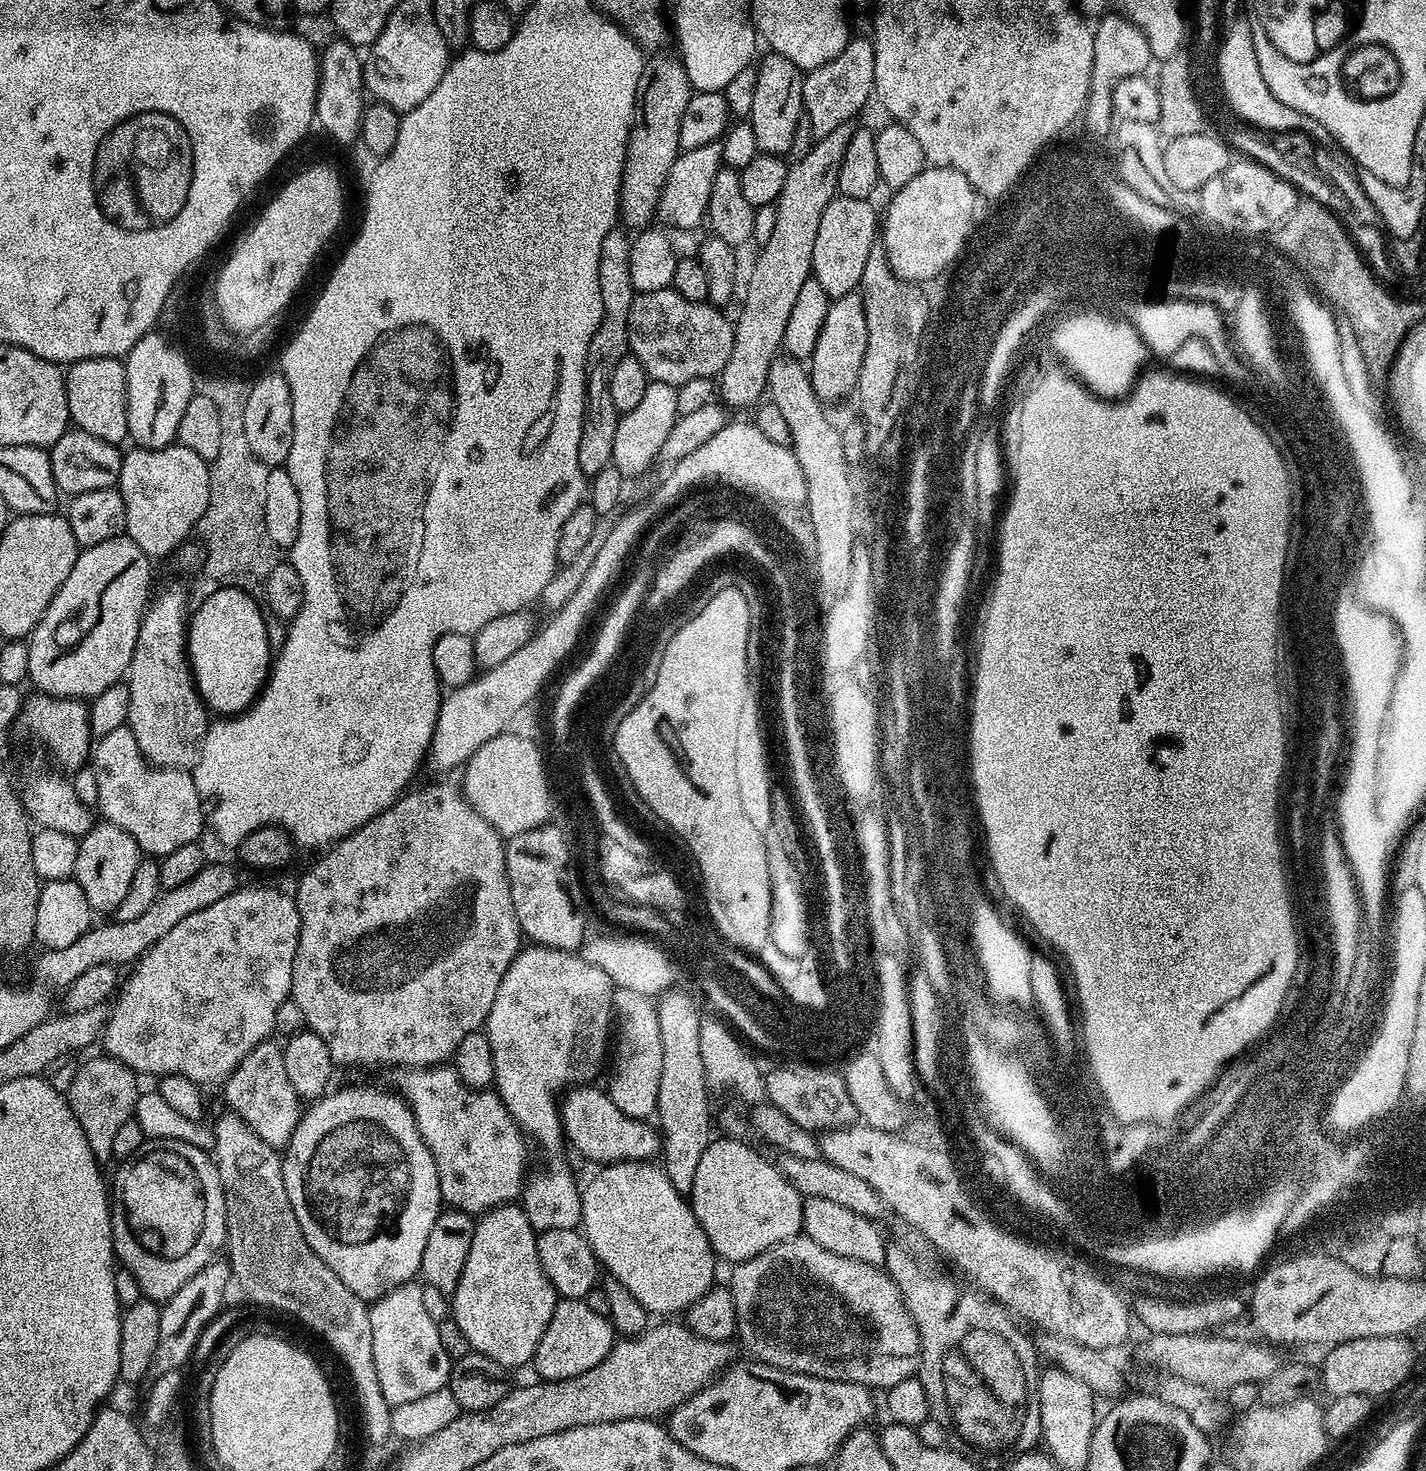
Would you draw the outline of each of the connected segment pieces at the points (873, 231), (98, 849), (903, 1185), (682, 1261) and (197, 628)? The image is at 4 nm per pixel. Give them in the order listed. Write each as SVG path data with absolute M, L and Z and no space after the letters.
M837 195L836 199L826 206L822 214L822 226L818 226L818 239L814 241L814 258L812 259L812 276L826 290L830 298L844 296L847 292L857 291L861 287L866 270L866 260L874 254L872 248L878 244L878 216L872 209L871 199L859 200L849 196Z
M107 822L93 823L91 830L79 837L79 841L78 862L74 866L76 884L82 894L86 894L86 902L93 913L115 913L122 898L126 898L130 882L134 879L134 870L138 870L138 862L142 858L138 842L134 842L126 830Z
M857 1122L846 1128L827 1129L819 1137L819 1142L823 1159L838 1166L838 1170L858 1174L858 1178L869 1184L887 1207L889 1204L904 1219L903 1223L907 1227L921 1232L933 1249L937 1248L946 1259L953 1260L973 1280L971 1283L977 1289L983 1290L991 1299L1003 1305L1013 1317L1021 1316L1037 1324L1037 1329L1053 1332L1091 1348L1116 1350L1119 1344L1127 1342L1128 1331L1133 1324L1130 1304L1116 1293L1110 1281L1103 1280L1087 1259L1076 1254L1071 1256L1071 1251L1052 1250L1048 1255L1040 1255L1034 1253L1030 1246L1020 1246L1011 1230L988 1220L987 1214L972 1201L971 1194L964 1189L965 1181L956 1172L955 1166L950 1165L939 1153L923 1149L919 1139L907 1140L904 1134L878 1130L869 1124Z
M621 1160L603 1165L600 1172L582 1188L582 1231L592 1247L599 1267L608 1271L613 1280L622 1282L638 1302L650 1314L668 1318L671 1312L683 1313L698 1298L702 1298L713 1286L717 1257L710 1242L692 1212L691 1203L670 1182L663 1167L642 1160Z
M228 586L217 587L220 588L217 592L210 593L197 608L195 605L186 628L186 651L194 683L205 705L213 713L220 712L216 714L239 714L259 697L270 675L268 628L264 625L265 613L259 603L256 605L240 588L224 587Z

